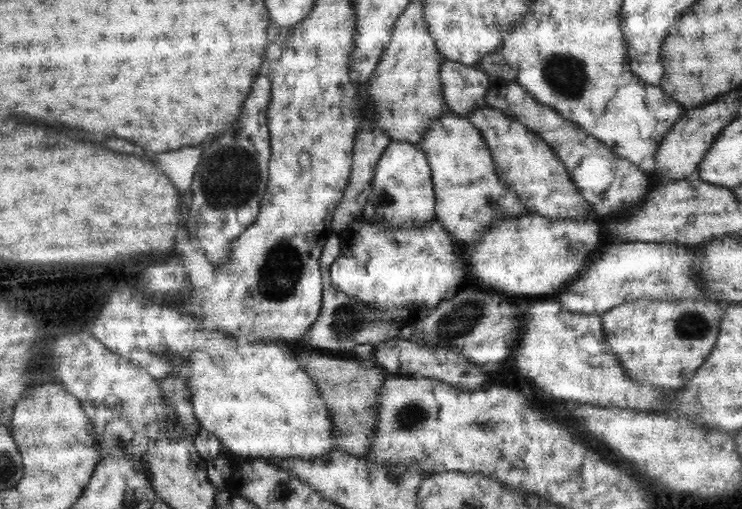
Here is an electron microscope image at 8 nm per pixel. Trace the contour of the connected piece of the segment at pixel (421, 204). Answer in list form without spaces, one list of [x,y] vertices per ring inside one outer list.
[[[392,141],[386,148],[384,154],[378,160],[378,166],[374,170],[374,178],[372,178],[372,192],[368,196],[368,202],[364,208],[360,221],[368,221],[373,223],[378,221],[380,225],[399,227],[400,225],[409,225],[414,223],[421,227],[423,224],[436,219],[436,197],[432,180],[432,171],[430,163],[426,159],[426,154],[420,149],[418,144],[409,144],[404,141]]]

